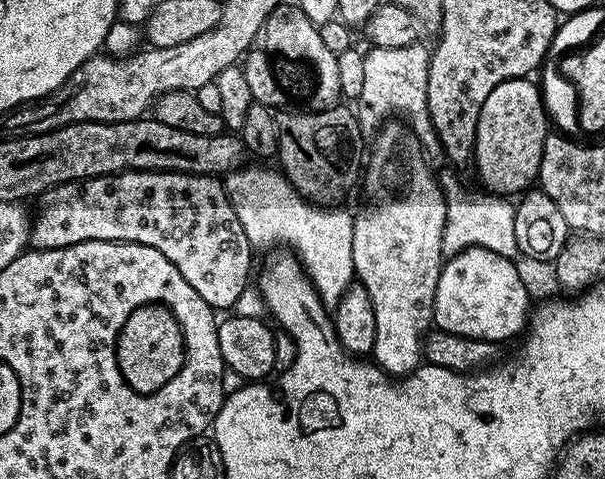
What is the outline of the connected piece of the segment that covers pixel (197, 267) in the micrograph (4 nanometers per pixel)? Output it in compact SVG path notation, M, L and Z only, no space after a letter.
M124 170L121 174L104 174L98 178L83 178L49 190L40 199L41 211L35 214L29 227L29 240L36 249L54 250L71 244L103 240L104 242L134 242L163 252L175 268L203 296L214 312L234 309L250 285L249 269L255 251L235 216L235 208L225 190L224 181L212 174L176 174L166 170Z

